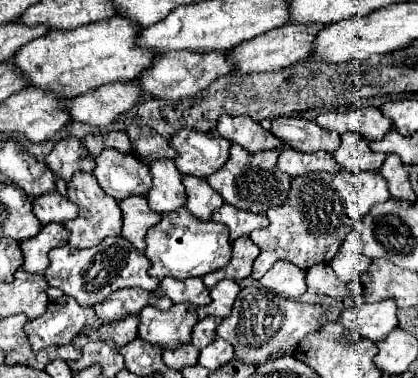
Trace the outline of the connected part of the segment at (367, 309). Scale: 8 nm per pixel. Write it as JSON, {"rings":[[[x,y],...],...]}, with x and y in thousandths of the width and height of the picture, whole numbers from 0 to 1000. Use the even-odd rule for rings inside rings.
{"rings":[[[919,794],[904,804],[861,804],[818,825],[813,852],[833,868],[842,894],[880,894],[904,905],[923,894],[947,862],[947,804],[943,794]]]}

